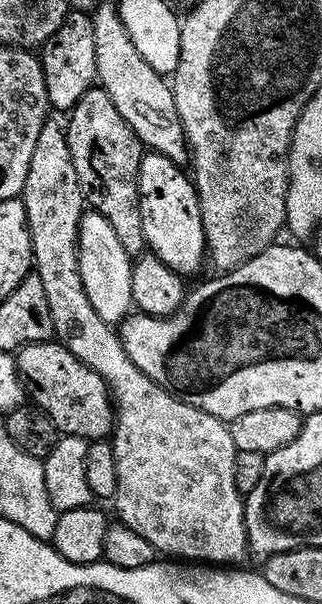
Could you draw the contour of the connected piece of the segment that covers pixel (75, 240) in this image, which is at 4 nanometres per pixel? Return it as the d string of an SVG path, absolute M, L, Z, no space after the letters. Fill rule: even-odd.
M48 117L47 123L41 128L41 136L37 136L37 144L33 147L33 157L29 160L29 176L25 176L25 188L21 195L25 204L25 216L27 217L27 227L31 237L31 256L33 259L33 272L41 276L41 284L45 287L45 297L49 300L49 313L53 315L53 328L55 329L55 338L81 364L93 368L101 380L105 380L107 389L111 391L111 400L115 407L115 424L113 433L109 441L113 448L113 456L117 460L117 492L113 499L115 510L119 513L118 521L127 525L129 528L143 536L145 540L152 545L154 550L160 555L166 556L171 560L190 560L195 564L239 564L243 557L248 557L247 533L245 532L245 508L243 507L244 495L239 493L239 485L235 479L237 469L237 451L233 444L230 425L222 422L217 416L209 416L209 412L201 412L201 408L193 408L185 404L174 394L170 394L165 388L161 388L129 356L125 356L125 348L121 344L118 333L113 329L112 323L101 320L97 316L97 311L93 309L93 304L89 304L89 296L85 296L85 284L81 284L81 268L79 267L79 225L85 213L85 199L79 181L77 180L77 168L73 168L73 156L69 156L69 140L67 139L67 128L62 121L58 122L58 117Z

